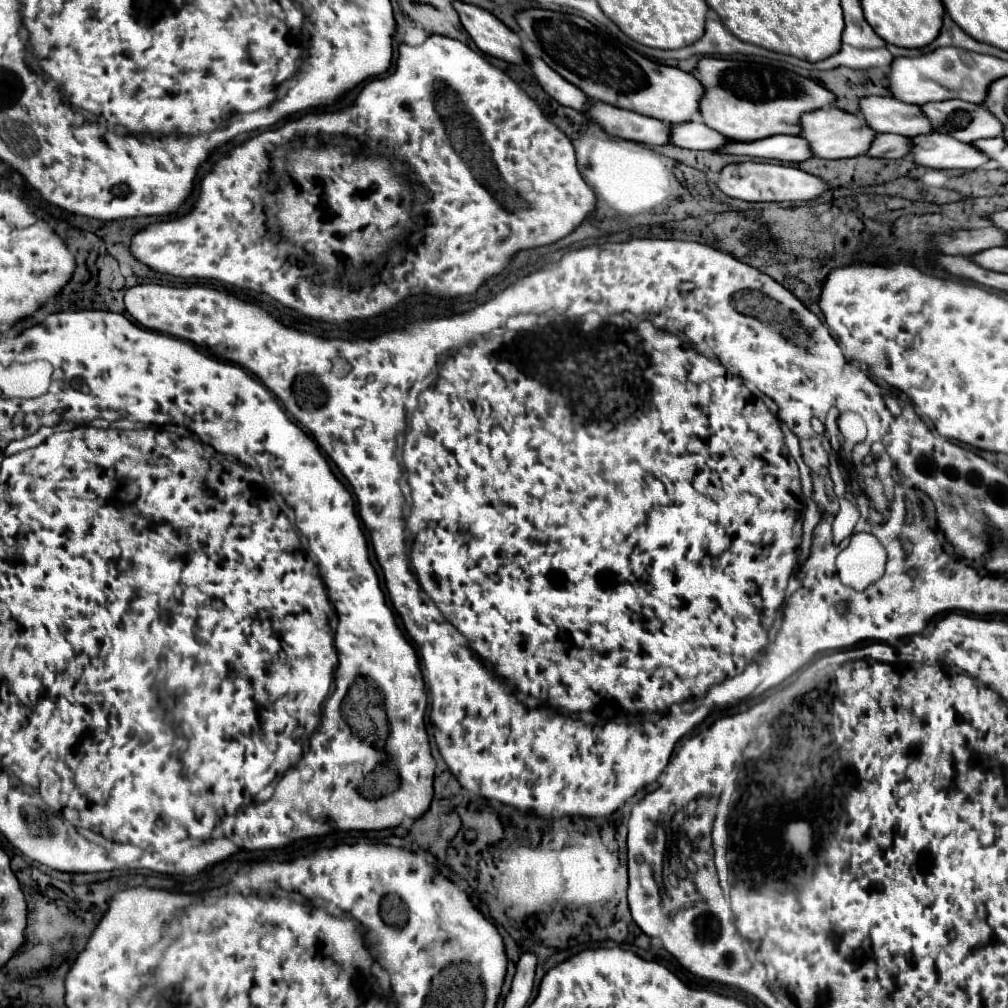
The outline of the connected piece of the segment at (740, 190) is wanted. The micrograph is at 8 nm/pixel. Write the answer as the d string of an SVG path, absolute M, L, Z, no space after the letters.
M736 163L726 165L720 171L720 179L716 181L718 189L728 197L744 199L744 201L814 201L824 191L828 191L828 183L822 177L806 173L798 167L790 165L774 165L774 163Z

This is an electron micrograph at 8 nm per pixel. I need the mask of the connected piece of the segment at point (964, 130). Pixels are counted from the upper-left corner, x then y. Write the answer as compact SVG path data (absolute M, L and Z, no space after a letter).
M960 99L928 103L922 105L922 111L932 121L934 131L948 133L966 143L986 137L998 137L1004 131L1000 119L996 119L984 105Z

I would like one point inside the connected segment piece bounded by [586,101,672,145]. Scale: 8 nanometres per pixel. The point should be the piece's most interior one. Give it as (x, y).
(618, 122)

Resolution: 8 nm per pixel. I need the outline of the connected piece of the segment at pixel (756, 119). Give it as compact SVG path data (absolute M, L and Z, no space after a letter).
M706 57L698 63L698 73L706 87L706 95L700 105L704 123L734 141L758 141L778 133L798 135L802 131L800 117L804 113L826 109L836 103L836 95L818 81L770 65L756 63L754 75L754 63Z

